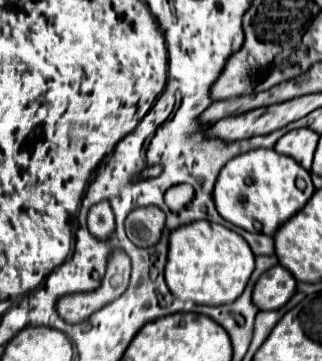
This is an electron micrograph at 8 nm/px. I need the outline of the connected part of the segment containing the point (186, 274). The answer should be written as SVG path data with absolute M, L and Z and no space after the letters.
M196 220L170 232L164 276L170 292L180 300L208 306L234 302L244 292L252 270L254 254L248 242L230 228L208 220Z

